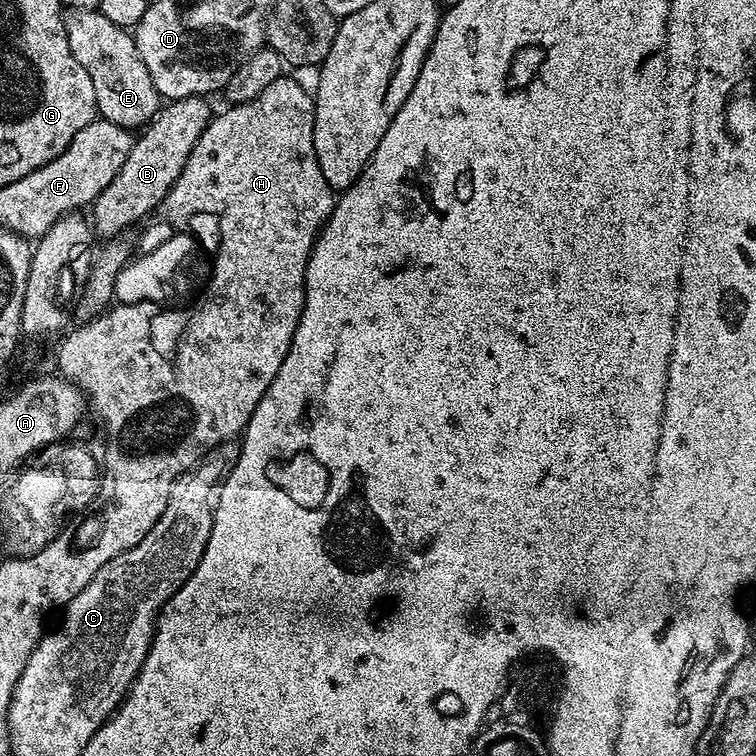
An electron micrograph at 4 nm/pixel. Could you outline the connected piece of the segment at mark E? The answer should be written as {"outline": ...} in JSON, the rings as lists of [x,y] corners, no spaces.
{"outline":[[[68,8],[64,12],[64,25],[74,58],[86,66],[90,82],[94,82],[99,119],[109,120],[129,130],[140,130],[147,126],[160,111],[162,97],[136,54],[133,33],[91,8]]]}

